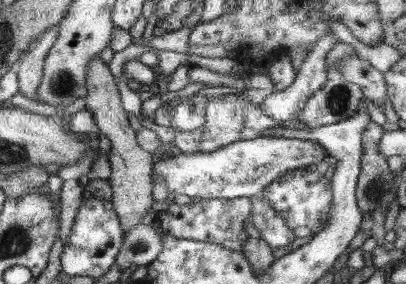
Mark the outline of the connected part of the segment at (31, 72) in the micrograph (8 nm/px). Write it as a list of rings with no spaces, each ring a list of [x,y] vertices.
[[[52,25],[38,41],[25,52],[16,63],[16,74],[18,75],[19,92],[27,97],[36,100],[36,91],[43,75],[43,66],[46,55],[53,47],[57,37],[59,25]]]

